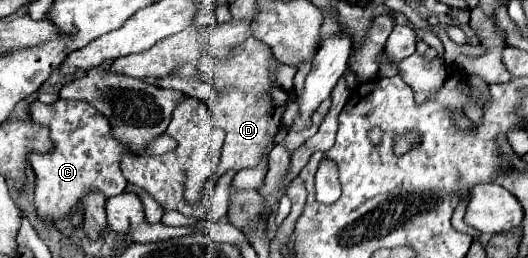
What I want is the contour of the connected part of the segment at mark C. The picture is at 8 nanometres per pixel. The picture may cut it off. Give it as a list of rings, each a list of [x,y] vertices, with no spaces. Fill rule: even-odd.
[[[58,99],[52,105],[34,101],[30,107],[30,117],[36,123],[48,125],[54,141],[54,149],[50,153],[30,157],[36,175],[36,215],[44,223],[56,223],[64,219],[90,191],[100,191],[106,197],[120,195],[124,191],[128,181],[120,171],[120,161],[124,155],[132,153],[126,145],[112,137],[112,127],[100,111],[80,99]]]

